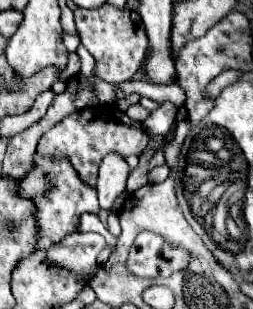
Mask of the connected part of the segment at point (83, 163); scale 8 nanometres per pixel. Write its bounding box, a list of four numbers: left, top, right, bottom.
[38,105,148,185]

